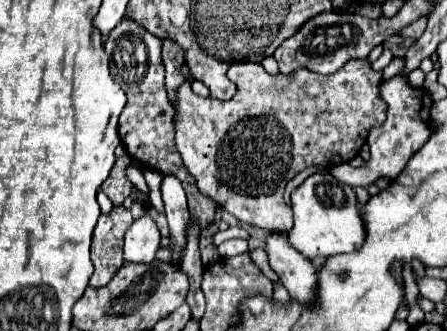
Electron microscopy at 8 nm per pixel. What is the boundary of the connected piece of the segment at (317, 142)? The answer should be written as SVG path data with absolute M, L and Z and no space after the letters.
M354 59L332 75L298 69L292 75L274 77L268 75L260 63L244 61L230 65L228 77L238 87L230 101L204 99L192 93L190 83L180 85L178 113L174 117L176 149L182 155L186 169L196 177L200 193L220 203L230 215L242 223L268 231L290 231L292 209L282 197L286 183L308 167L332 167L344 163L342 159L354 159L366 143L368 131L386 121L388 105L380 97L382 71L374 71L364 59Z

